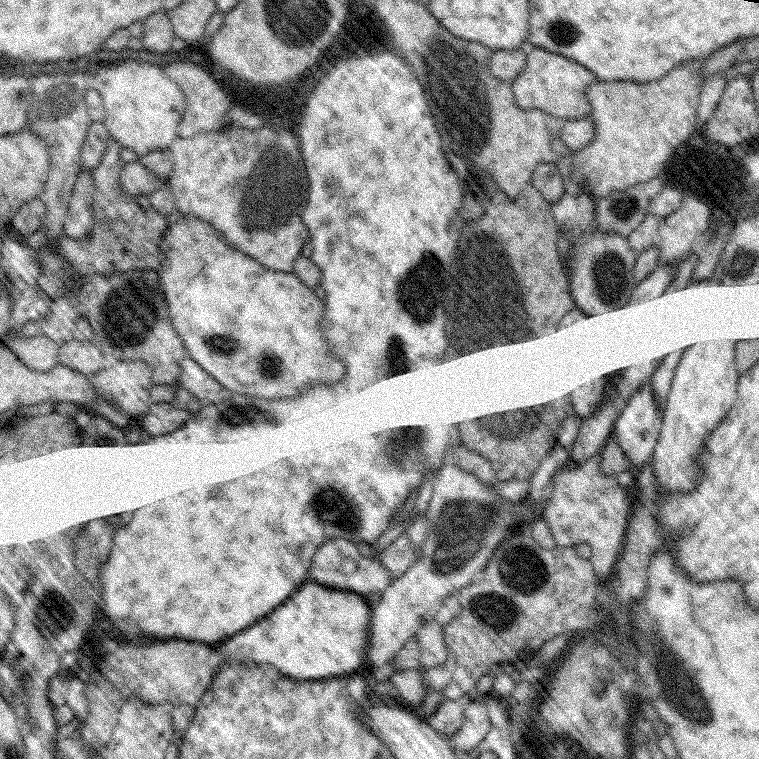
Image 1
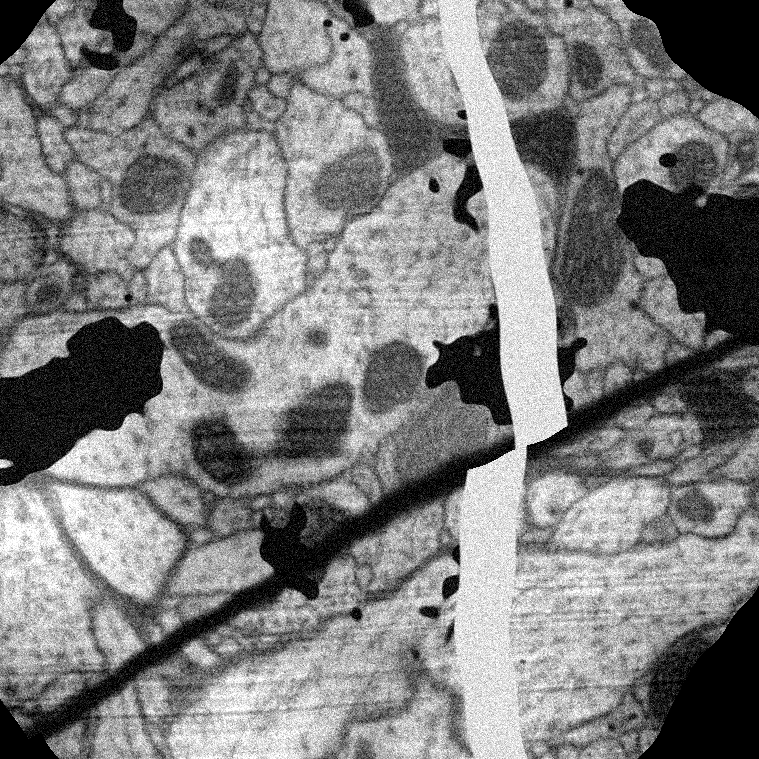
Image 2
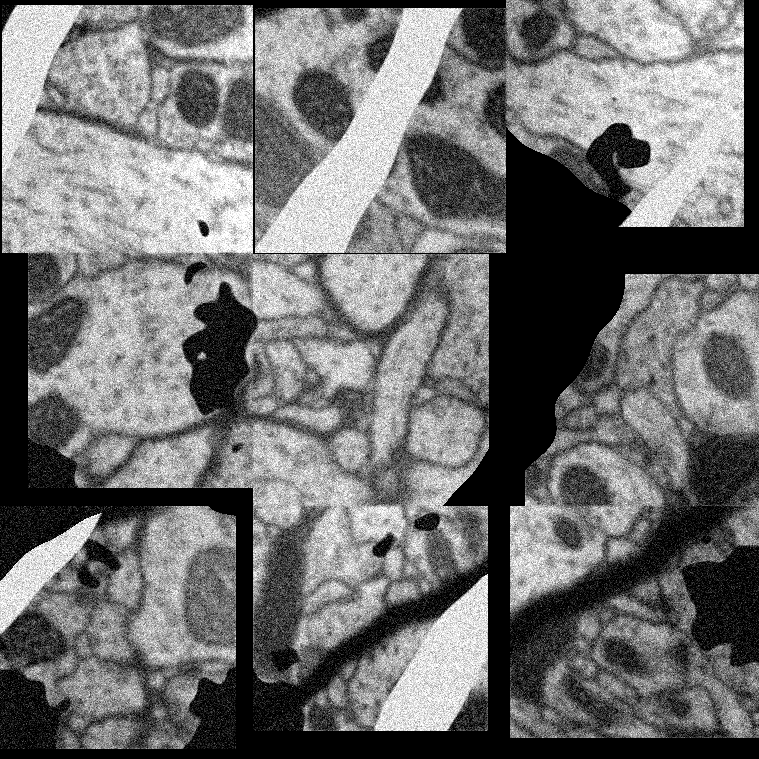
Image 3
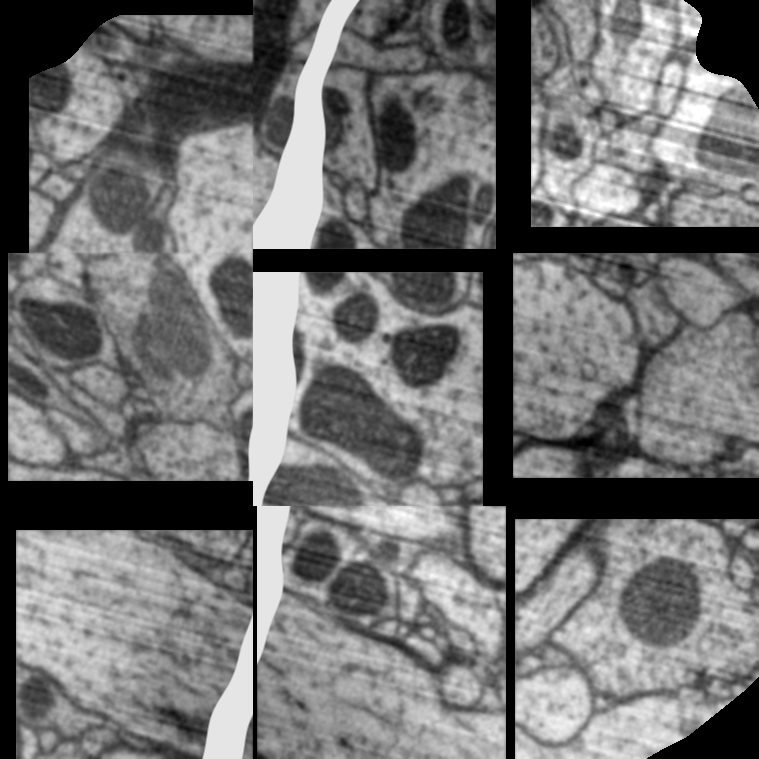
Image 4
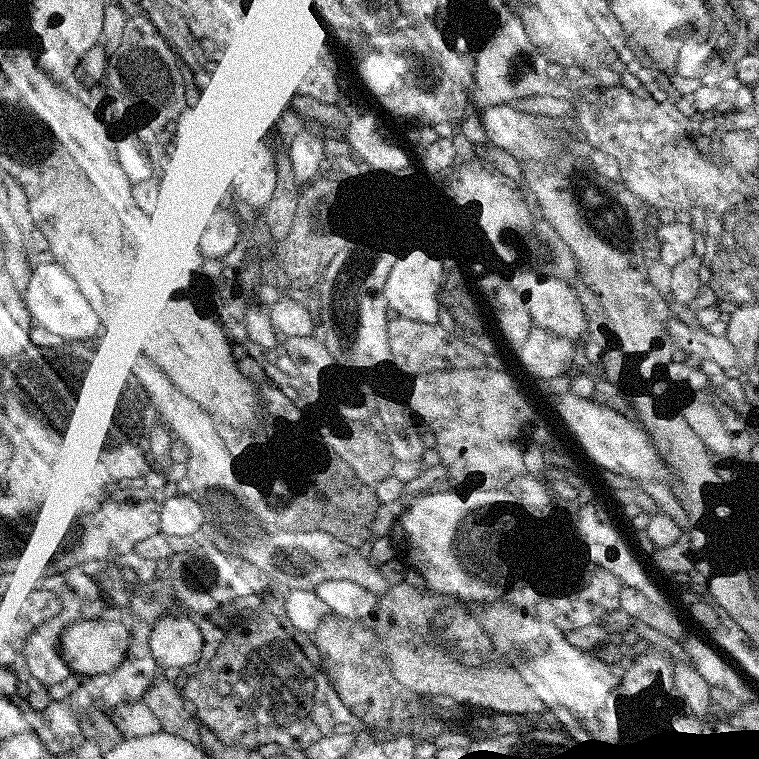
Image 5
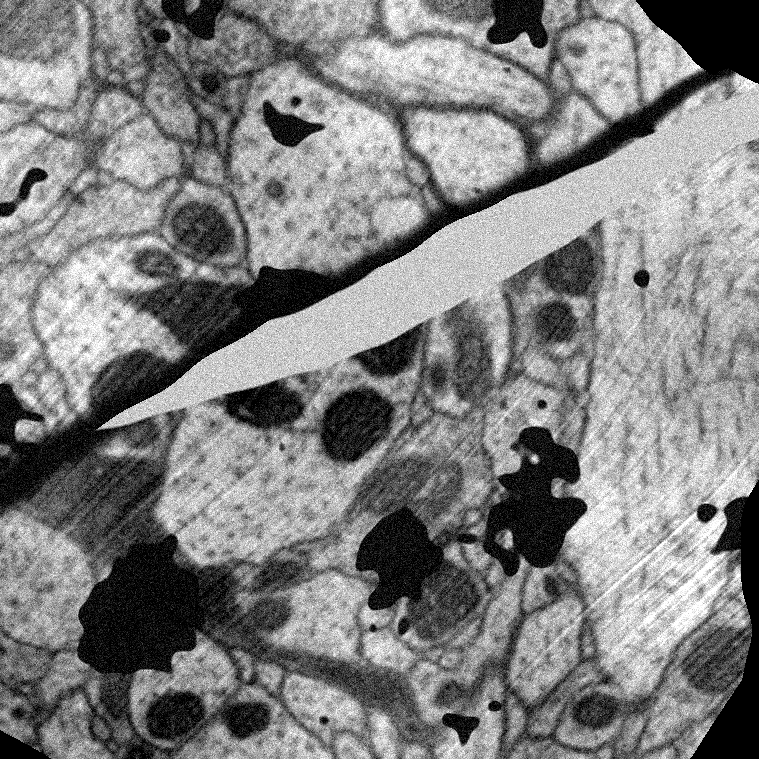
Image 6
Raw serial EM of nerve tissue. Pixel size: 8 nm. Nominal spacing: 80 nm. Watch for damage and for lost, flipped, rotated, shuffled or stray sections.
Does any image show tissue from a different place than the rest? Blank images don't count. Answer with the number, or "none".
5

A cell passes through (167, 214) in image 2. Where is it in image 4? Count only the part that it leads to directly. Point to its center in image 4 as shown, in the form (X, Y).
(572, 127)

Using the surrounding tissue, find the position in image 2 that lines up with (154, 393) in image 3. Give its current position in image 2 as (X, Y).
(116, 441)

